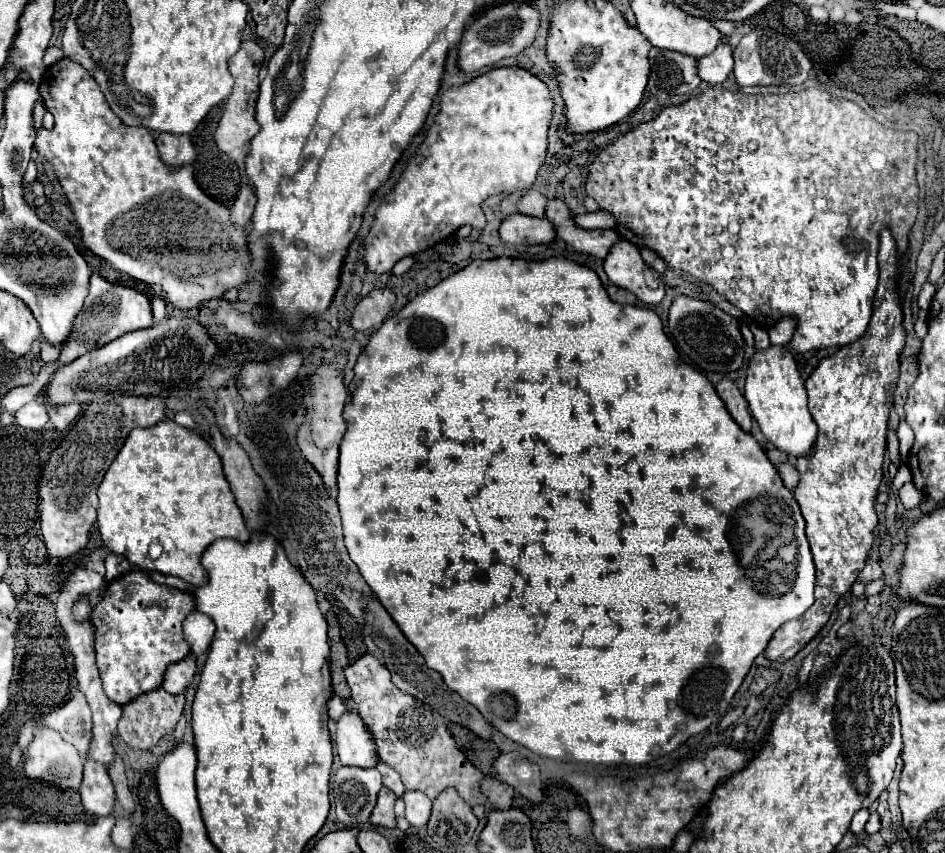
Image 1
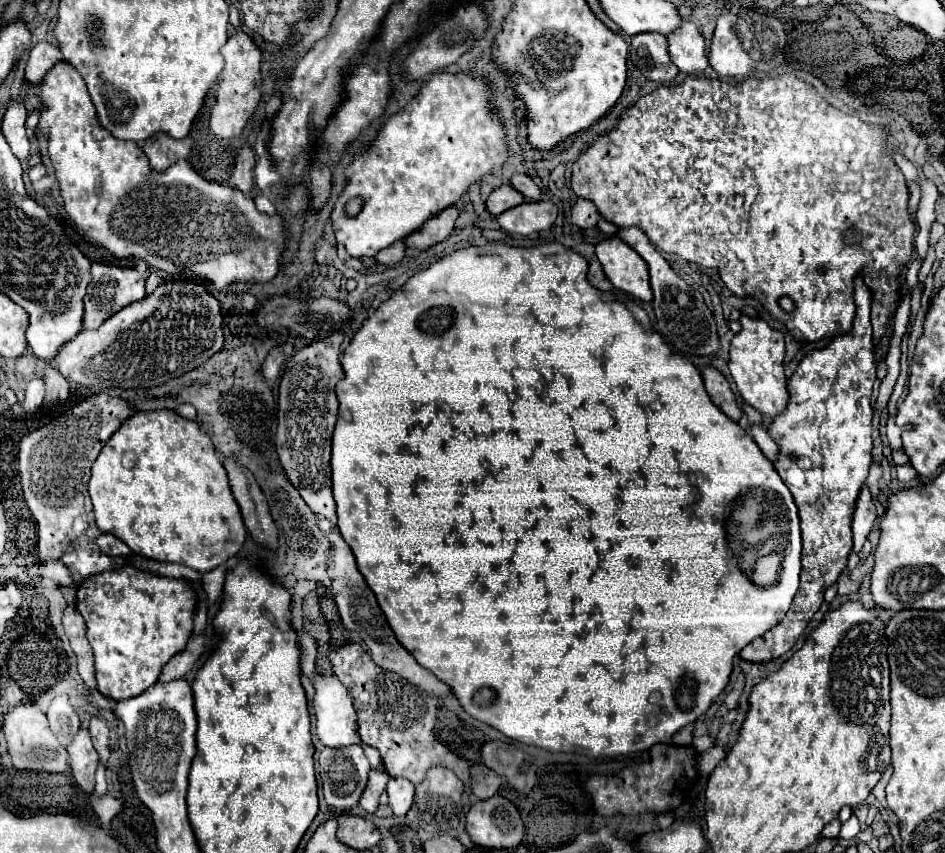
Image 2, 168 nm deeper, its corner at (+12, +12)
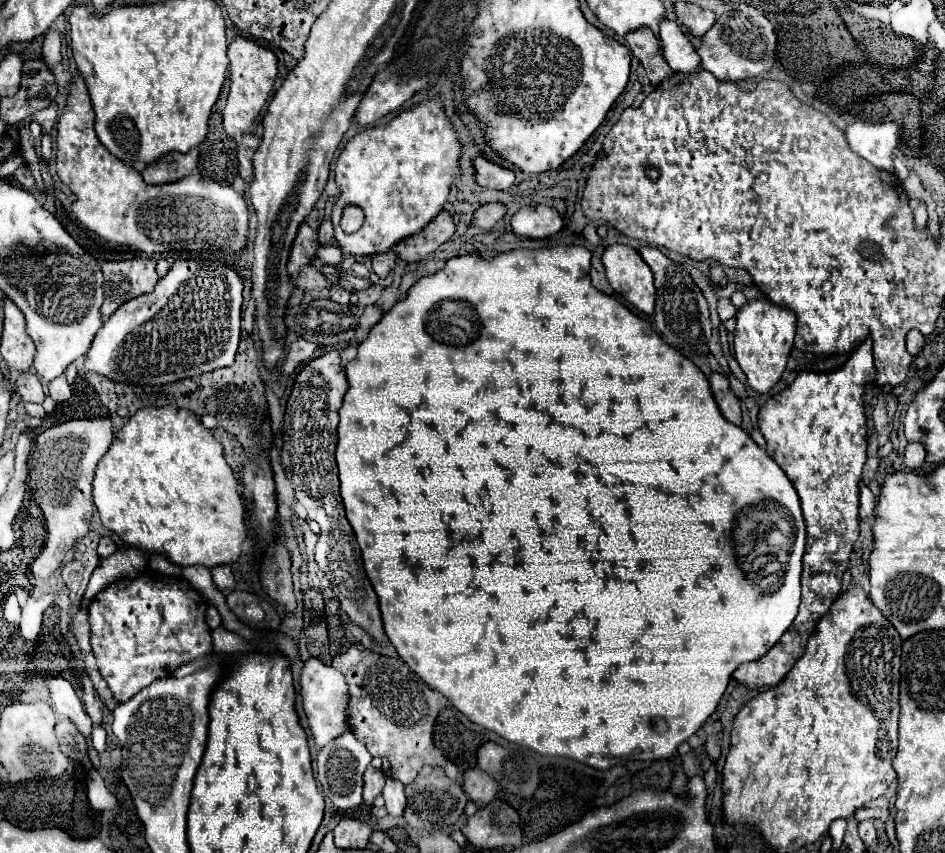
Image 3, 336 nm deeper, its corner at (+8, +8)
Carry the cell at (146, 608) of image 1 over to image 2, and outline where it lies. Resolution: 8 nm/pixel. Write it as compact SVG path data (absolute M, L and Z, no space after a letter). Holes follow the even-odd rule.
M134 566L86 578L78 586L76 608L86 620L100 694L118 702L150 688L158 680L162 666L186 648L194 628L196 604L192 582L156 576Z

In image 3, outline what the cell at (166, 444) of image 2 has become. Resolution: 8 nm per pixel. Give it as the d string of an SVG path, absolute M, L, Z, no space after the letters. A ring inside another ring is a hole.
M176 406L140 408L134 416L130 416L130 420L124 424L124 428L116 432L116 438L114 438L110 450L98 462L92 494L94 494L94 504L98 508L98 514L100 514L100 520L102 520L104 528L108 528L114 534L118 534L128 546L138 548L138 550L142 550L146 554L162 554L176 566L186 568L186 566L200 564L200 566L206 566L206 568L216 568L216 566L224 566L224 564L236 562L240 552L242 552L242 542L246 540L246 524L244 524L244 512L246 510L244 510L244 502L242 502L242 498L238 494L238 482L234 478L232 468L224 460L222 444L210 434L210 430L206 430L202 426L202 422L190 410L176 408Z

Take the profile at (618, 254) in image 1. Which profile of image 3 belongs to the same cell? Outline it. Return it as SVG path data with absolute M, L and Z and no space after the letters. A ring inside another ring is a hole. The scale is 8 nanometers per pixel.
M610 244L610 246L606 246L606 250L602 254L602 264L606 266L606 276L608 276L608 282L614 288L614 292L622 294L638 310L652 314L652 310L654 310L654 276L652 276L652 270L648 268L648 264L642 260L642 256L626 244Z

